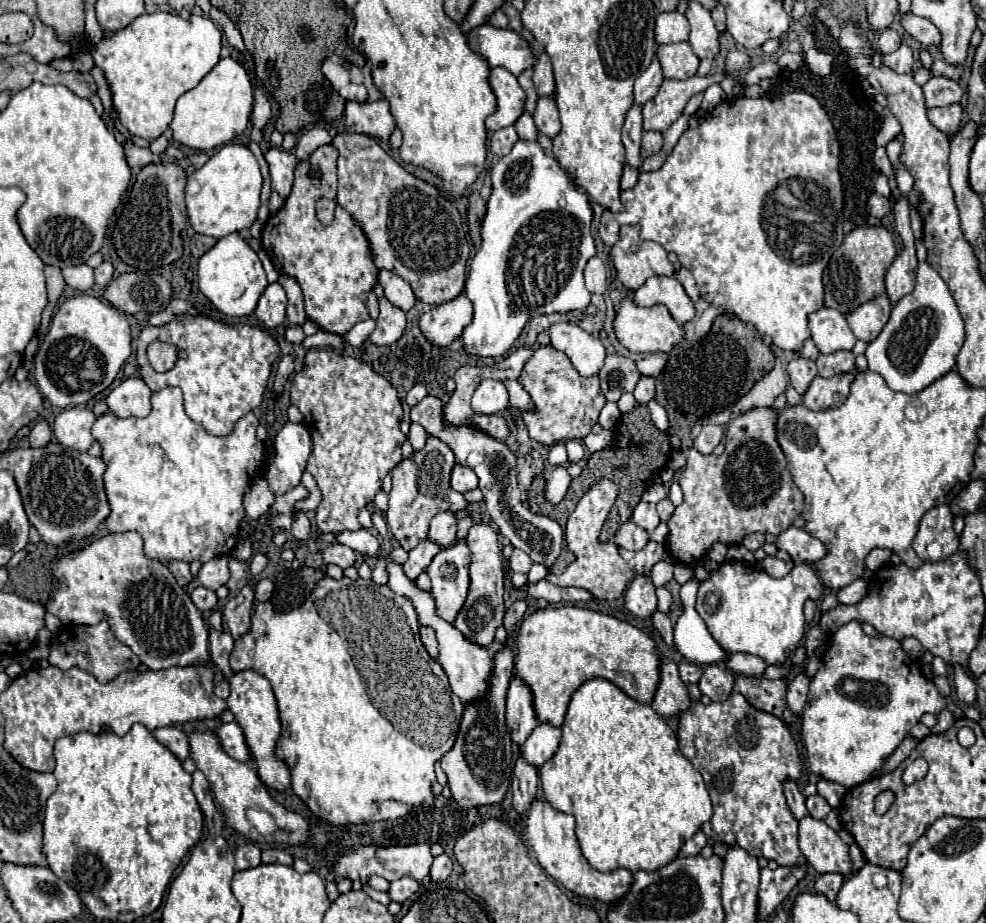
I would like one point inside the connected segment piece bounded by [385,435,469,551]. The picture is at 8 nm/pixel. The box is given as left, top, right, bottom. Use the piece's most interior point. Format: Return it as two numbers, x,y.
421,489

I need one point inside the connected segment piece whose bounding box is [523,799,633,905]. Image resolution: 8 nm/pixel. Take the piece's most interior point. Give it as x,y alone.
551,834

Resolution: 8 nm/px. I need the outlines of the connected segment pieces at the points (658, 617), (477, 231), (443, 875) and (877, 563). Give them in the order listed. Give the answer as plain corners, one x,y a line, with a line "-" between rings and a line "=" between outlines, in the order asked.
655,611
655,613
653,613
653,625
655,625
655,629
661,633
663,641
665,641
669,647
673,647
673,625
671,625
669,617
667,617
665,613
661,613
661,611
=
473,191
469,195
469,209
467,209
467,219
469,219
469,235
475,247
481,245
481,223
487,211
487,201
479,195
479,191
=
441,853
439,857
433,859
433,865
431,865
431,879
433,879
435,883
445,881
445,879
451,875
451,871
453,871
453,861
451,861
451,857
449,857
447,853
=
875,547
867,557
865,557
865,565
867,565
867,569
871,569
871,567
883,567
883,565
887,565
889,563
889,557
891,557
891,551
889,549
879,549
879,547

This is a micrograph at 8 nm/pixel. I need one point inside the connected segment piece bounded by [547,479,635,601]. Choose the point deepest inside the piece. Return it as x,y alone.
599,569

